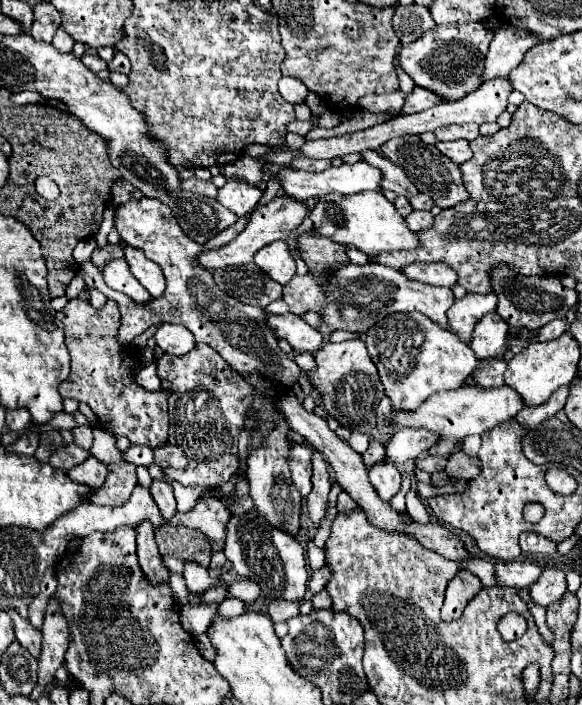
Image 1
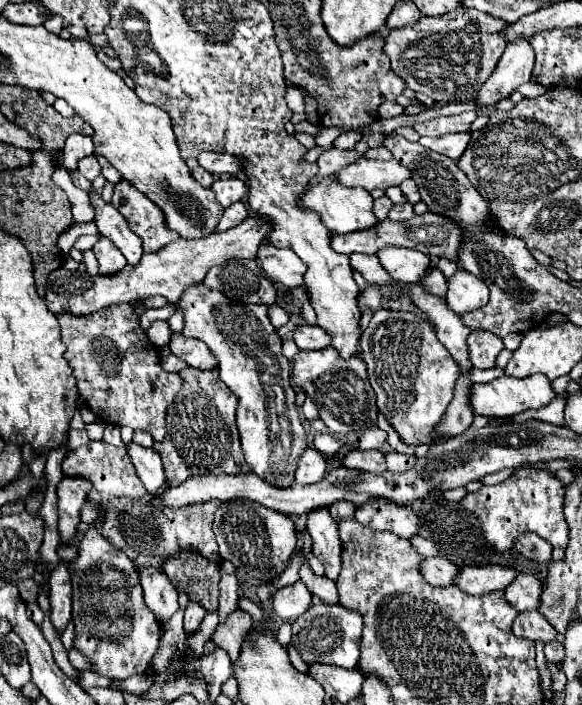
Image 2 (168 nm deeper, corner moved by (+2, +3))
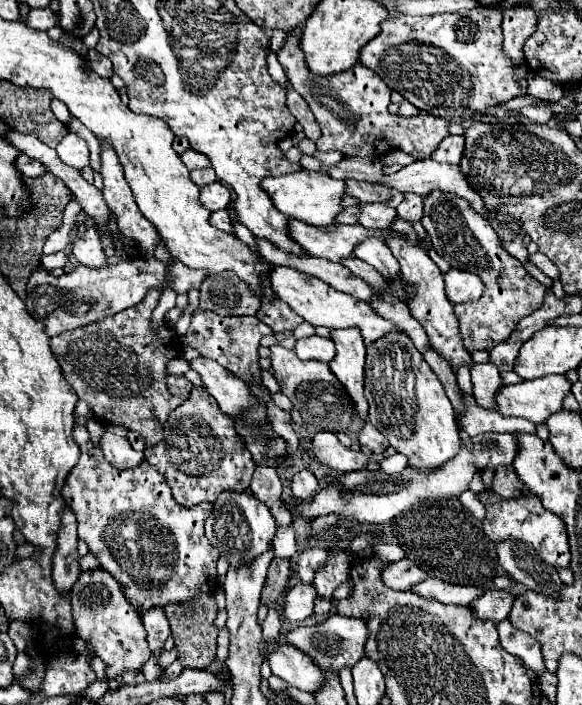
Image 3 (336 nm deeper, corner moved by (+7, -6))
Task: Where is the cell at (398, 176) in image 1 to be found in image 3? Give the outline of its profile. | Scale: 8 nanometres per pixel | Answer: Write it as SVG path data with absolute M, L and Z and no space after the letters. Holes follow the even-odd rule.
M409 192L405 194L405 200L397 206L397 214L407 220L407 222L419 222L421 220L421 214L423 214L423 198Z

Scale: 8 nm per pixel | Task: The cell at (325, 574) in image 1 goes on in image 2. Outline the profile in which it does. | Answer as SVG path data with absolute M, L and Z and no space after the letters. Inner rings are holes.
M328 507L308 513L306 531L312 537L312 553L322 561L326 569L324 575L336 581L342 567L342 561L340 561L342 543L338 537L338 523L330 517Z

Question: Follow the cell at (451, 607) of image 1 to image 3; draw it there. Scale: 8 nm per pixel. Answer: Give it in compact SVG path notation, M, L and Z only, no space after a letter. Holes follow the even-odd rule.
M407 558L387 564L381 572L381 580L385 580L385 586L391 586L393 590L409 590L413 584L425 580L425 576L427 574Z

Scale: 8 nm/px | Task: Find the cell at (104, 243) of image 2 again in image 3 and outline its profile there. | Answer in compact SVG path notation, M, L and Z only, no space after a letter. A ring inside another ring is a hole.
M91 226L85 230L85 234L79 238L73 240L73 250L71 254L85 266L93 266L93 268L99 268L99 266L105 266L107 262L107 256L101 248L101 242L99 242L99 236L97 236L97 230Z

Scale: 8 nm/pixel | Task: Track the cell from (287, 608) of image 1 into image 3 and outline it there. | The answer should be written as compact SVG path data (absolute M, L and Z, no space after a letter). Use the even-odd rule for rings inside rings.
M299 584L287 590L283 614L289 622L303 622L313 614L317 592L313 584Z

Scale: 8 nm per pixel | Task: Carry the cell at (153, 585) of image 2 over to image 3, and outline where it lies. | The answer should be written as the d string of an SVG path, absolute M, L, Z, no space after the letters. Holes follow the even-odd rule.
M153 608L153 610L143 612L143 614L141 614L141 620L143 620L145 630L147 630L147 642L149 642L151 652L153 652L153 654L161 652L167 636L171 634L163 608Z

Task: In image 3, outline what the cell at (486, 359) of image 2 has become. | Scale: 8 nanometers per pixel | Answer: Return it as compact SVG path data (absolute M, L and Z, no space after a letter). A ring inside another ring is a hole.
M485 362L485 364L475 364L471 368L471 378L473 378L473 396L477 404L485 410L497 410L497 390L501 390L503 380L495 364Z

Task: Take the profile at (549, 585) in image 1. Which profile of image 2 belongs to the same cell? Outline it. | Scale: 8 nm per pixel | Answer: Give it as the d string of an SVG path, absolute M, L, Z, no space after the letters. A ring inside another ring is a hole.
M520 573L514 583L506 587L506 599L518 611L536 611L538 601L542 599L542 579L530 573Z

